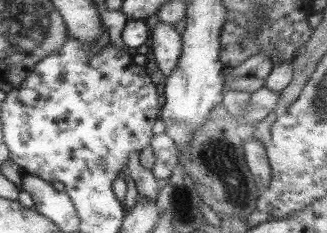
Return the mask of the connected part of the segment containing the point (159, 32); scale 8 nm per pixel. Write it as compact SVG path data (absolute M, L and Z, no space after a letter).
M159 21L151 34L151 46L155 62L168 77L172 70L177 67L181 58L182 38L177 29L166 22Z

